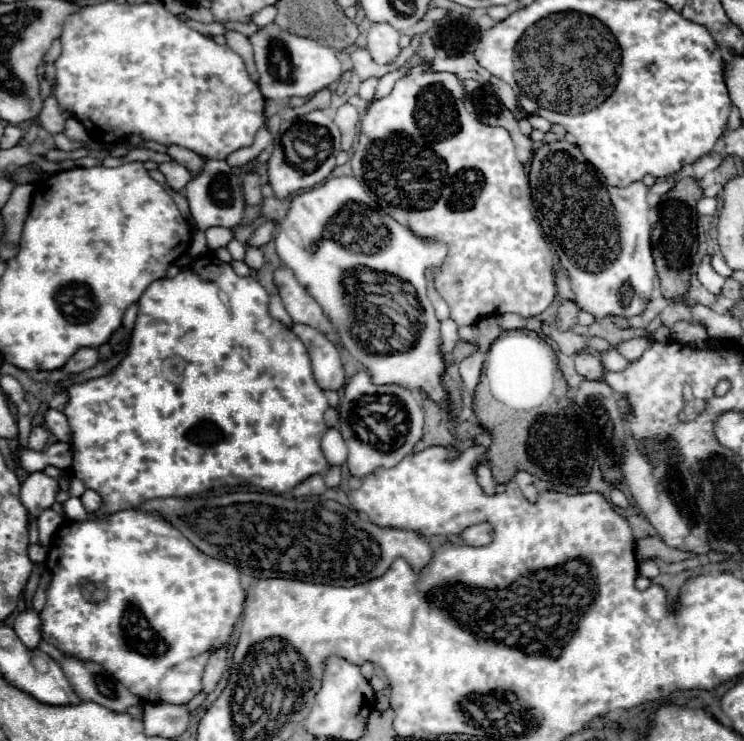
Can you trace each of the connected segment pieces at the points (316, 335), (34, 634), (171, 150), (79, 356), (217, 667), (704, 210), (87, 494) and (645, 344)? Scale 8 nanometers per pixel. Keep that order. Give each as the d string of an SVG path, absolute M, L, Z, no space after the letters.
M293 324L291 330L299 336L299 340L305 344L305 348L311 356L313 376L315 376L319 388L339 392L345 384L345 370L341 364L339 350L319 330L315 330L311 326Z
M35 610L19 612L13 628L27 648L37 648L37 644L41 642L41 618Z
M175 144L167 146L167 156L171 156L175 162L179 162L181 166L185 166L185 168L187 168L189 172L193 172L193 174L197 174L197 172L201 170L201 166L203 166L203 160L201 160L199 154L191 152L191 150L187 150L187 148L175 146Z
M81 348L69 358L69 362L63 366L63 370L67 374L79 374L79 372L83 372L87 368L93 368L97 362L99 362L97 348Z
M225 646L211 652L209 662L205 666L205 672L203 672L203 690L205 692L211 692L215 688L215 684L219 682L219 678L223 676L225 660L227 660L227 648Z
M701 198L697 202L697 214L715 214L717 212L717 200L715 198Z
M85 490L83 496L81 496L81 502L85 504L85 508L87 508L89 512L95 512L95 510L101 508L101 498L99 498L97 492L93 492L93 490Z
M641 336L641 338L623 340L623 342L617 346L617 350L619 350L627 360L637 360L637 358L649 348L649 344L653 344L653 340Z

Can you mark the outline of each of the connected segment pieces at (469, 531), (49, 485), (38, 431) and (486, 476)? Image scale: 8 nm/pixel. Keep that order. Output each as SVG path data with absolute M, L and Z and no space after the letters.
M481 522L481 524L465 528L461 532L461 538L469 546L485 546L485 544L489 544L493 540L493 528L491 528L489 522Z
M33 472L21 486L21 502L27 508L29 516L39 516L39 510L47 510L55 504L55 494L59 486L55 478L49 478L43 472Z
M43 426L33 428L31 434L29 434L29 448L31 450L43 450L45 444L47 444L47 436L49 434L47 434L47 430Z
M479 464L479 466L475 468L475 476L477 476L477 482L481 484L481 488L483 488L485 494L495 494L495 486L497 486L497 482L493 480L489 466Z

